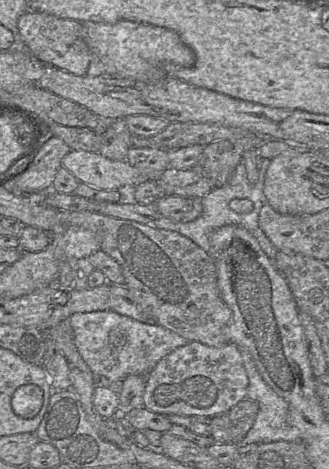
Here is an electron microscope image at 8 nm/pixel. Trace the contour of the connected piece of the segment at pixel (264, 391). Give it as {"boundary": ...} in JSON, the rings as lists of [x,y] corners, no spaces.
{"boundary":[[[241,351],[241,355],[249,380],[247,397],[258,403],[259,412],[252,428],[238,444],[301,441],[299,430],[288,423],[288,402],[263,380],[250,354]]]}

